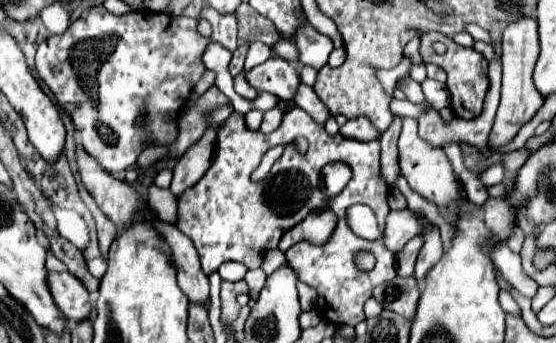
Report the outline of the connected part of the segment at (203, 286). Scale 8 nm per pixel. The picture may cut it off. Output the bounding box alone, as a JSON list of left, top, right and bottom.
[155,220,209,304]

